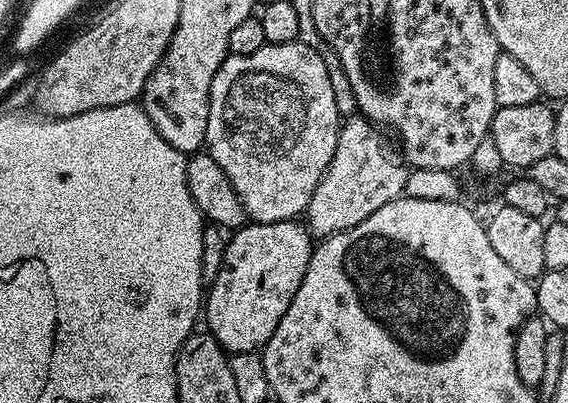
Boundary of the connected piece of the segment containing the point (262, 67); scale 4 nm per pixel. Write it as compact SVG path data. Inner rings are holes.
M300 41L282 46L266 44L251 56L230 54L215 72L207 116L207 152L227 172L227 180L243 202L246 215L254 222L292 222L304 215L311 196L323 180L335 156L335 144L343 119L336 111L327 64L321 50L313 50Z

